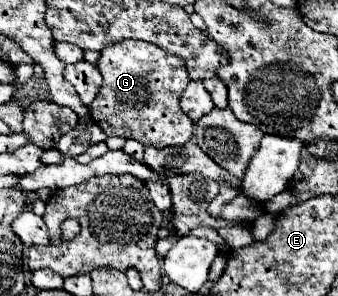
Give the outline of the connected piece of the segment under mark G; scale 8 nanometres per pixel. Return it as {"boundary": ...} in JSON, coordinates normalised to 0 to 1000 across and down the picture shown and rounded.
{"boundary":[[[373,132],[296,172],[290,233],[308,260],[308,280],[290,328],[266,355],[266,389],[308,449],[402,470],[467,503],[544,490],[562,476],[574,416],[533,368],[533,328],[562,280],[538,199],[509,193],[438,139]]]}

